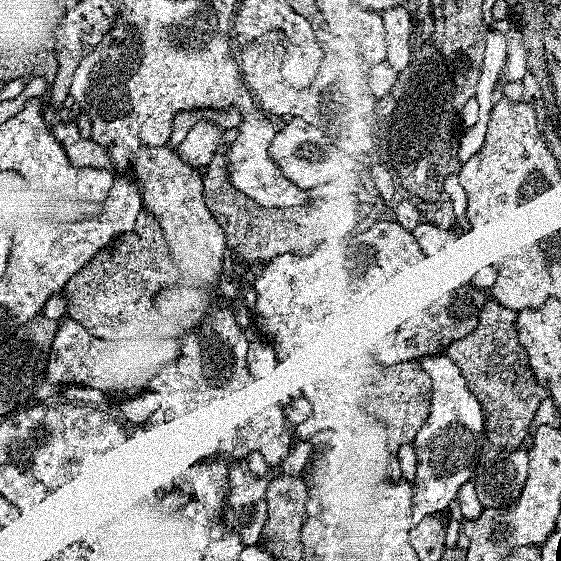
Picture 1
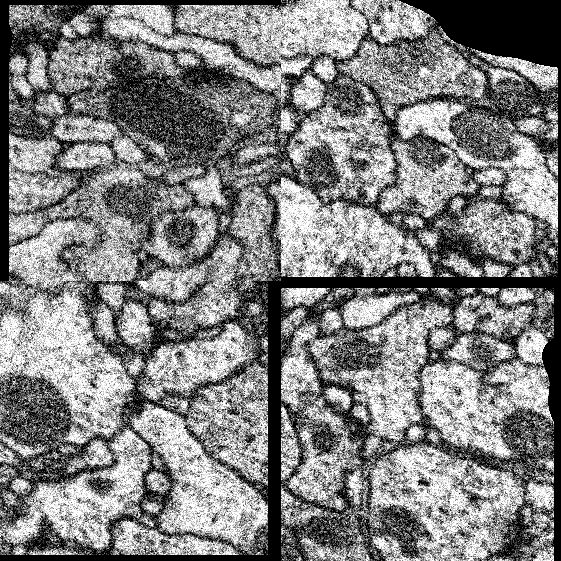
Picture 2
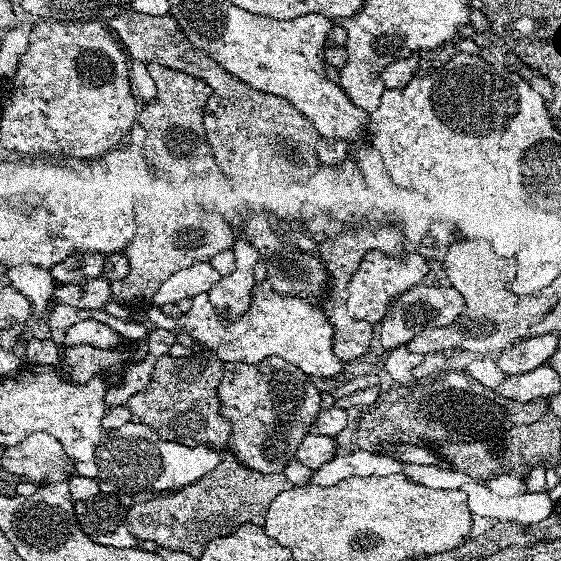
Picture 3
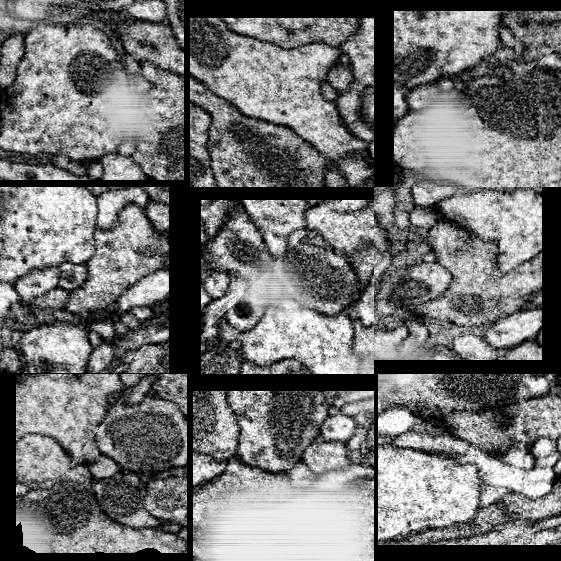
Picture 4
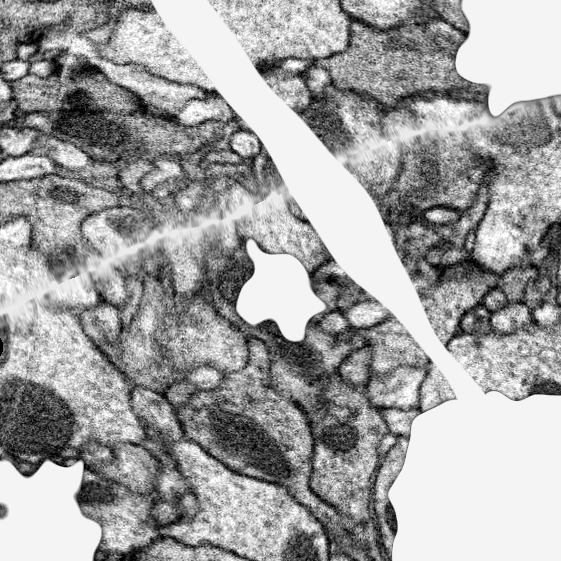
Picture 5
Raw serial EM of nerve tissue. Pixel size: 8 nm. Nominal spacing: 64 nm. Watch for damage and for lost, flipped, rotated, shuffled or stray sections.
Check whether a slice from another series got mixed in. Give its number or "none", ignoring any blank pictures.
none

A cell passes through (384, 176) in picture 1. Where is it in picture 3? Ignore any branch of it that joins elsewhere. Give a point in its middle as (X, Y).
(365, 398)

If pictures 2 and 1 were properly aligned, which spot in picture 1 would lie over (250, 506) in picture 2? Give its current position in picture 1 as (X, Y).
(39, 293)

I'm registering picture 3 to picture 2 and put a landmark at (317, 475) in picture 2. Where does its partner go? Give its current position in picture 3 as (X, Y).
(181, 101)

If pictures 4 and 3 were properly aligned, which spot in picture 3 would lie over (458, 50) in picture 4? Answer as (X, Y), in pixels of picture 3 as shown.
(439, 28)

